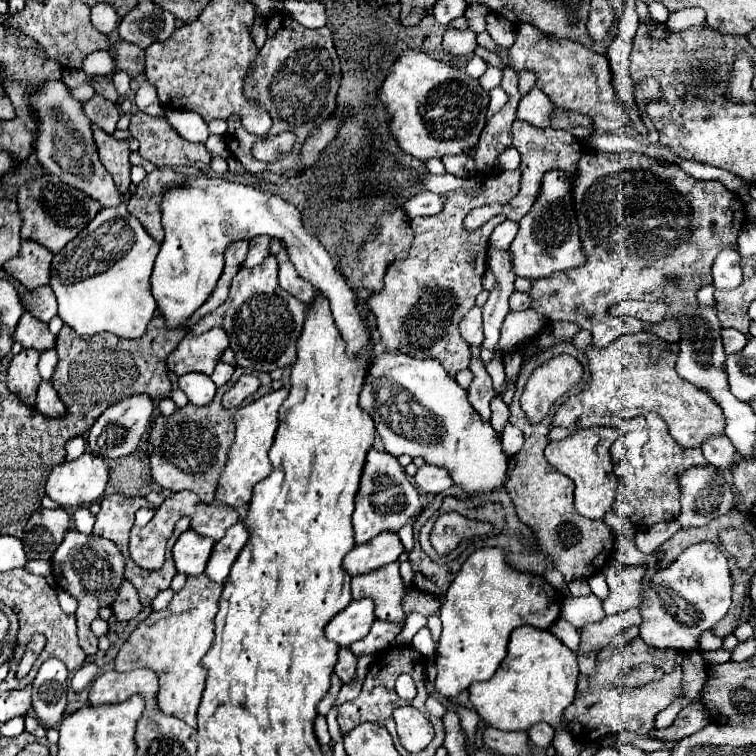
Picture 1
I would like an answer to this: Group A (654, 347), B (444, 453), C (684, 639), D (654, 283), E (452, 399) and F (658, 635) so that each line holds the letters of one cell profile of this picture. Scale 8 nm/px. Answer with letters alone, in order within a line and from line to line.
A
B E
C F
D

